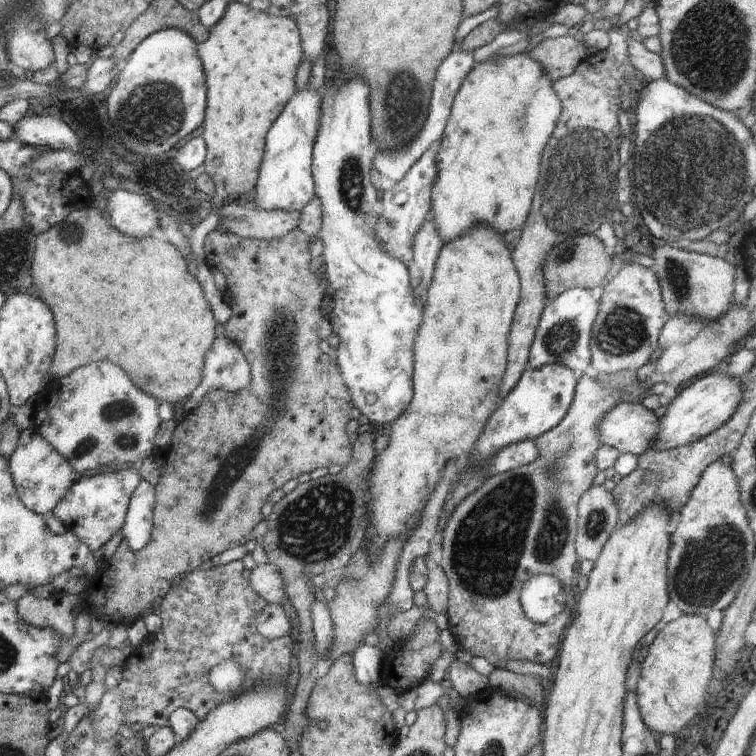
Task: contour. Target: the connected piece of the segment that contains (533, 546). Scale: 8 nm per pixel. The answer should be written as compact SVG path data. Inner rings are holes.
M594 373L577 380L573 401L564 418L554 428L533 440L537 455L530 464L486 479L455 506L446 522L442 522L444 543L439 565L449 582L445 614L449 631L457 638L462 650L473 654L478 661L490 663L493 668L500 668L499 660L528 660L543 665L552 662L558 656L564 632L572 622L573 615L569 609L559 614L554 623L536 625L526 618L518 592L534 575L552 575L566 590L570 608L577 596L580 560L575 551L575 538L579 500L593 485L592 481L599 472L595 463L596 451L603 445L599 437L599 424L610 409L623 402L620 394L624 386L605 386L594 378Z

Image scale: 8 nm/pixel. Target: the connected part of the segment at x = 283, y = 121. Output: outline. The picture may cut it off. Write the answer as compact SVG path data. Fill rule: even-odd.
M309 86L306 87L301 92L296 92L295 95L288 101L288 104L284 107L284 110L281 112L281 115L275 120L275 123L269 128L267 135L265 136L265 149L262 164L259 168L257 183L256 183L256 197L254 198L253 203L255 203L256 209L262 211L273 211L280 209L283 211L296 211L301 212L301 210L314 198L315 195L315 182L312 176L311 166L313 163L313 144L315 141L315 136L317 133L317 126L319 125L319 118L321 115L320 110L321 103L321 92L309 90Z

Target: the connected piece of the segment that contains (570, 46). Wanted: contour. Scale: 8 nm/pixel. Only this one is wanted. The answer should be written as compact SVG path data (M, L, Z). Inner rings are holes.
M578 34L544 39L529 52L532 60L538 61L551 81L561 79L575 71L588 55L587 48Z

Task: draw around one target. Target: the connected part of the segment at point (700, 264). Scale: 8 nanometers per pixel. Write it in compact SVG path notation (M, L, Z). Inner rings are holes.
M676 244L660 246L651 251L651 254L652 258L654 258L654 262L656 262L654 272L658 277L665 309L669 316L678 313L690 313L691 315L700 317L704 321L711 321L716 320L734 303L734 273L736 266L732 266L724 259L718 257L701 255L694 251L685 250L682 245Z

